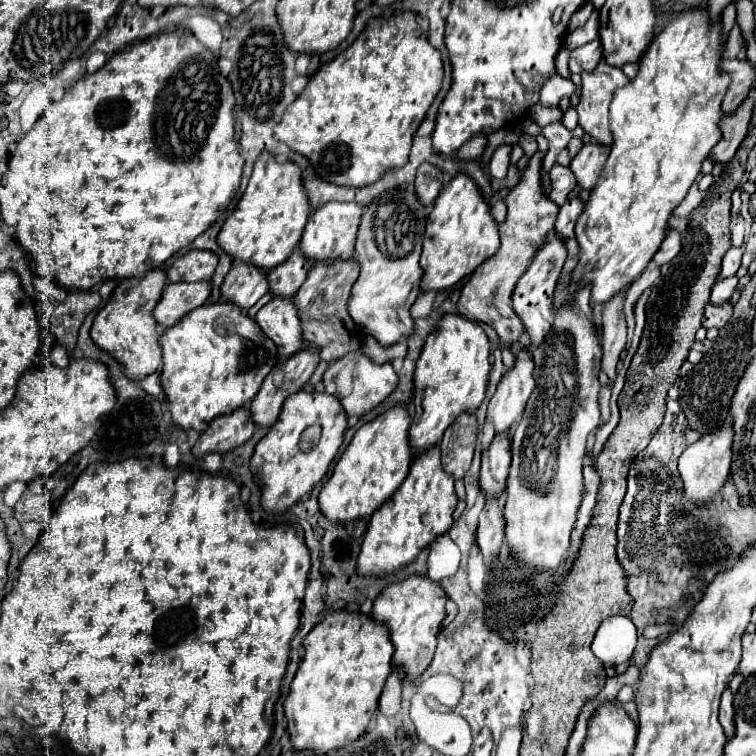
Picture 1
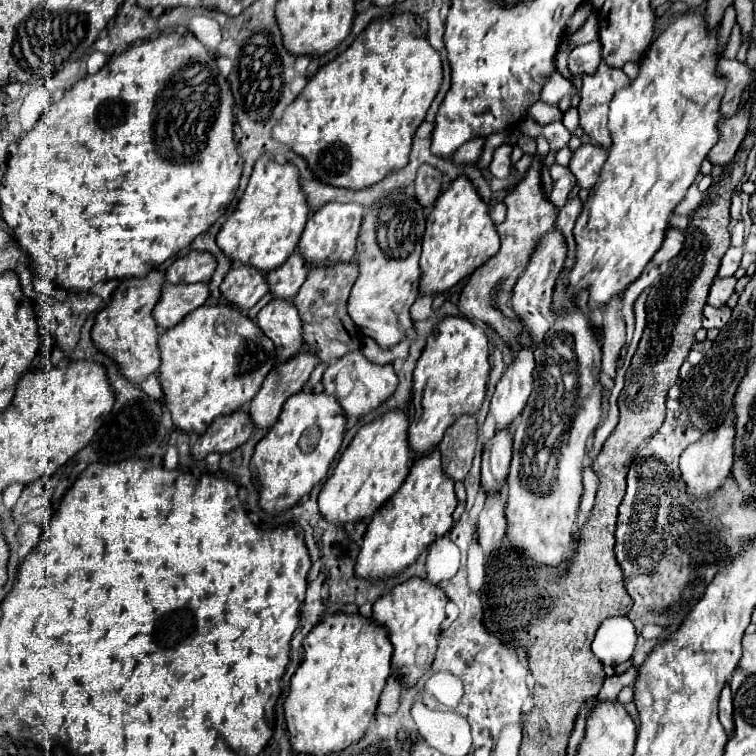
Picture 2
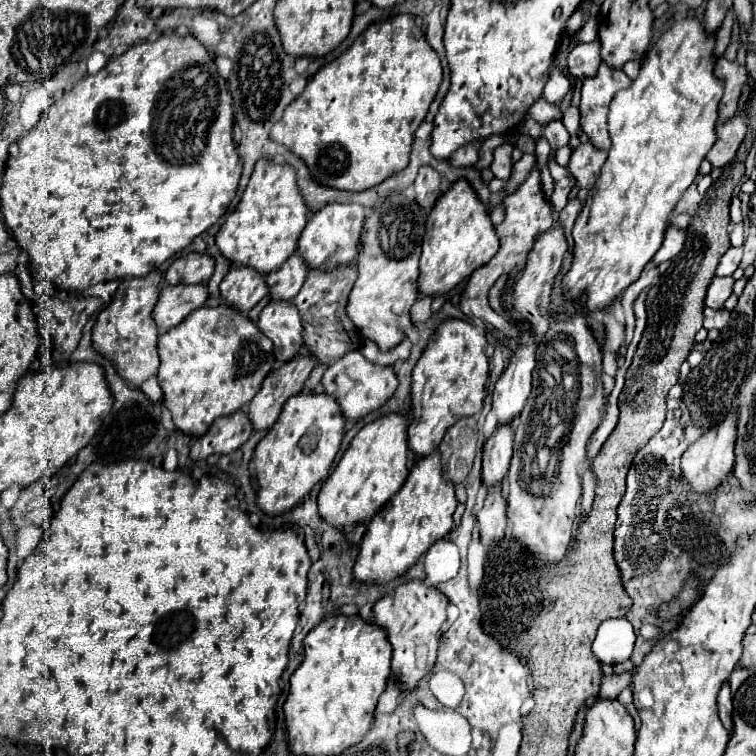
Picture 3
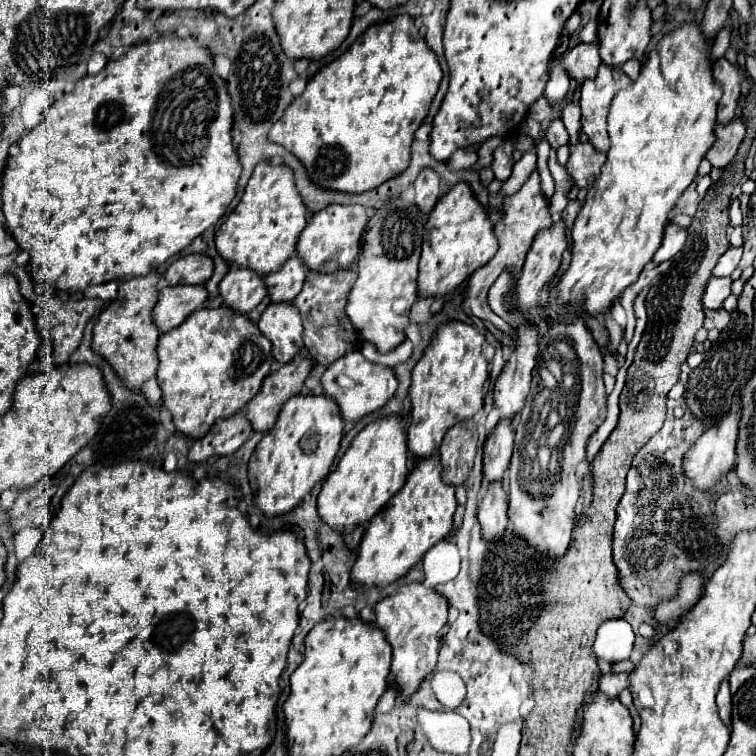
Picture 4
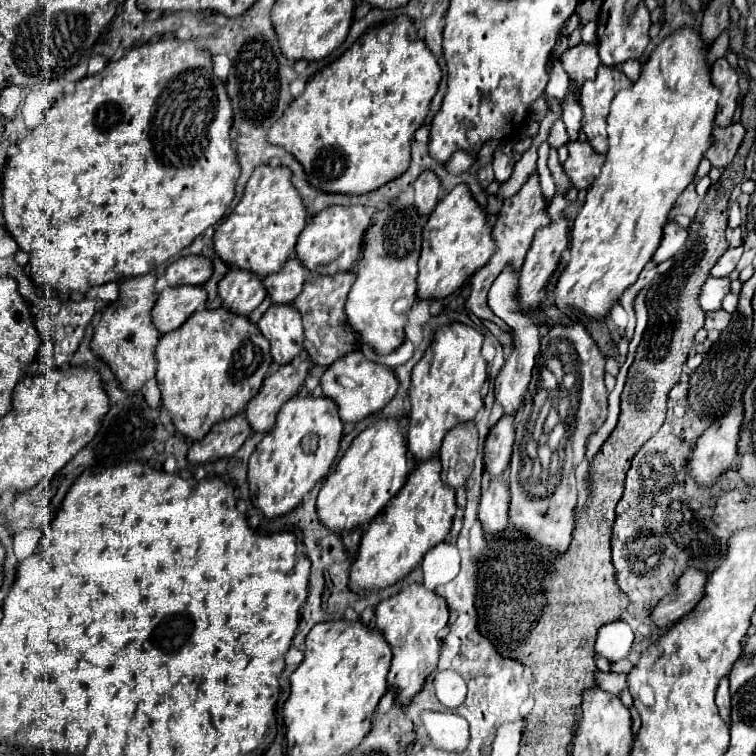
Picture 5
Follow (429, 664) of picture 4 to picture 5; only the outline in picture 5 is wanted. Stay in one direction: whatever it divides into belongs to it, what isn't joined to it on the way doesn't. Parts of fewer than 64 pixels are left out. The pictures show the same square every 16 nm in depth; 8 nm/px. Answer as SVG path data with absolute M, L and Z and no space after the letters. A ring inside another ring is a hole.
M410 584L400 588L398 594L382 600L376 608L376 628L384 634L392 646L392 668L388 674L388 684L398 692L402 704L406 704L424 684L424 680L436 670L440 640L438 632L448 622L448 606L442 596L428 590L424 584Z

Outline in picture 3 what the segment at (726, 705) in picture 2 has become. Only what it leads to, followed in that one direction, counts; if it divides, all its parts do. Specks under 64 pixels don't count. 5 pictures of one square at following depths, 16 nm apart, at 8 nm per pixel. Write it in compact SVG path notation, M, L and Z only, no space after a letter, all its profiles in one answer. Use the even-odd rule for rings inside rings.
M724 684L718 694L718 710L720 710L720 720L724 728L732 734L732 694L728 684Z

